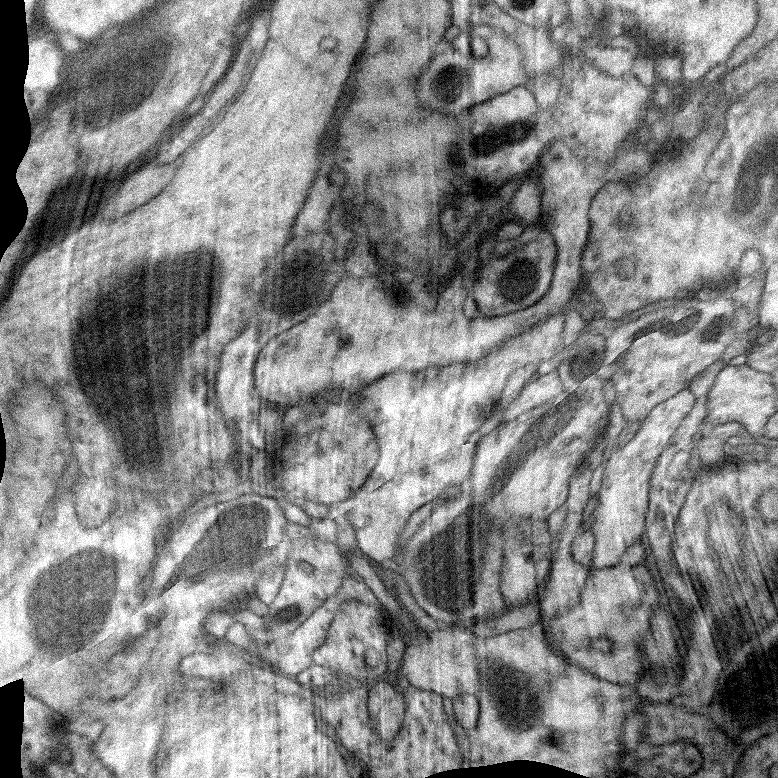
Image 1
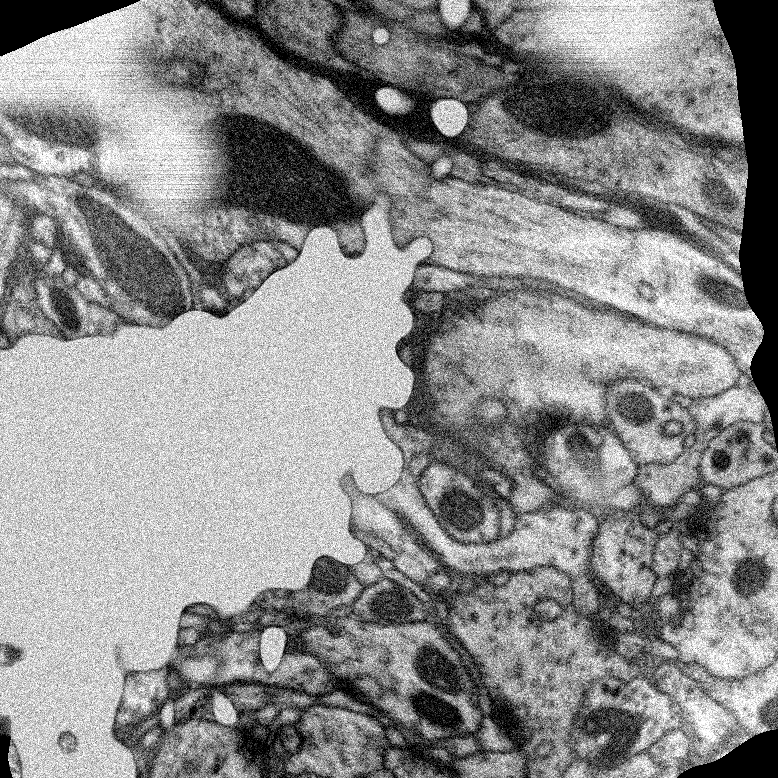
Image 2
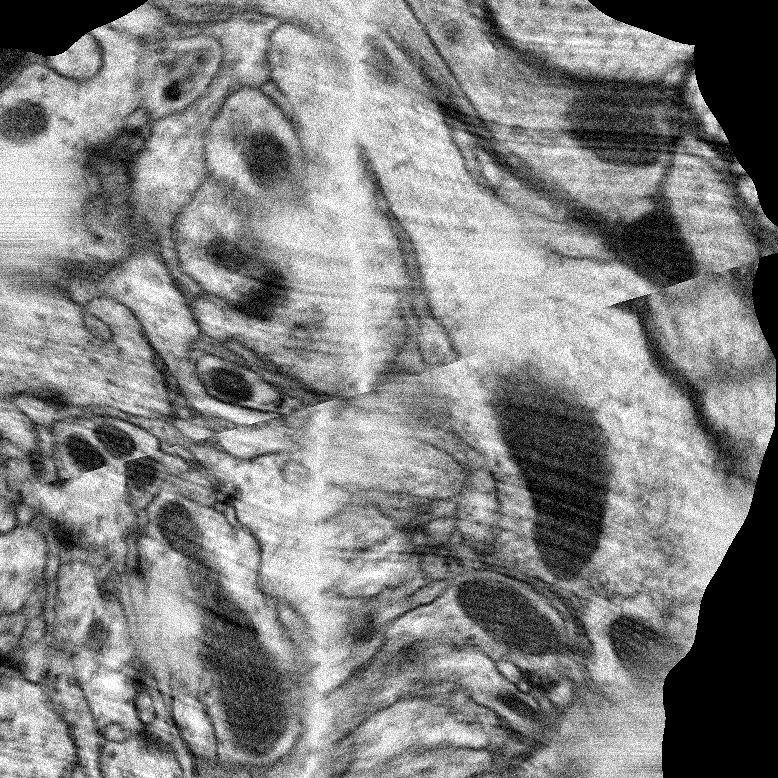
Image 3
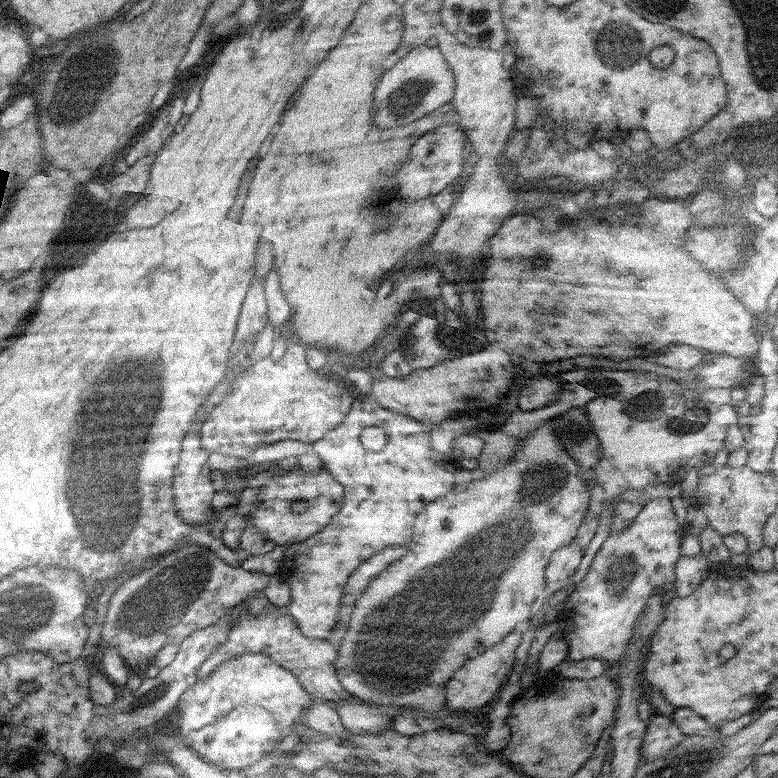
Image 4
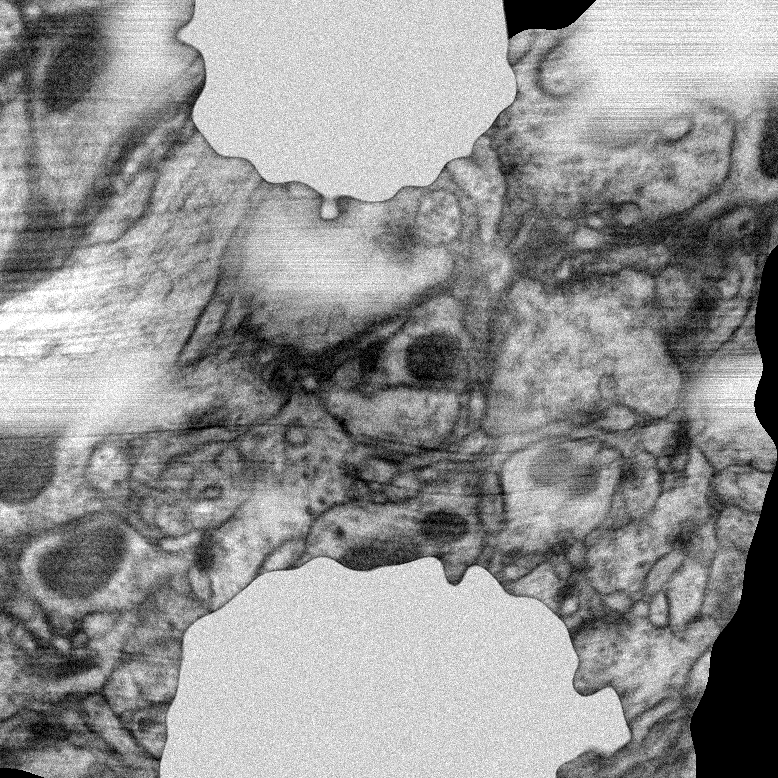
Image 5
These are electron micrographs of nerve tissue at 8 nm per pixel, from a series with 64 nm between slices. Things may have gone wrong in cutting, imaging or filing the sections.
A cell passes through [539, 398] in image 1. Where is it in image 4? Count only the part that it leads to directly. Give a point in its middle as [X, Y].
[499, 445]

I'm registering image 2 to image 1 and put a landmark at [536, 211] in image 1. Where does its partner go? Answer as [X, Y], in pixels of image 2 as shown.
[527, 507]

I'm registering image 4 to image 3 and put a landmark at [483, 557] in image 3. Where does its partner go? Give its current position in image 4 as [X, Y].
[191, 526]

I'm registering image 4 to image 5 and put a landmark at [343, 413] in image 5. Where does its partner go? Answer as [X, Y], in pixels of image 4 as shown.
[405, 405]

